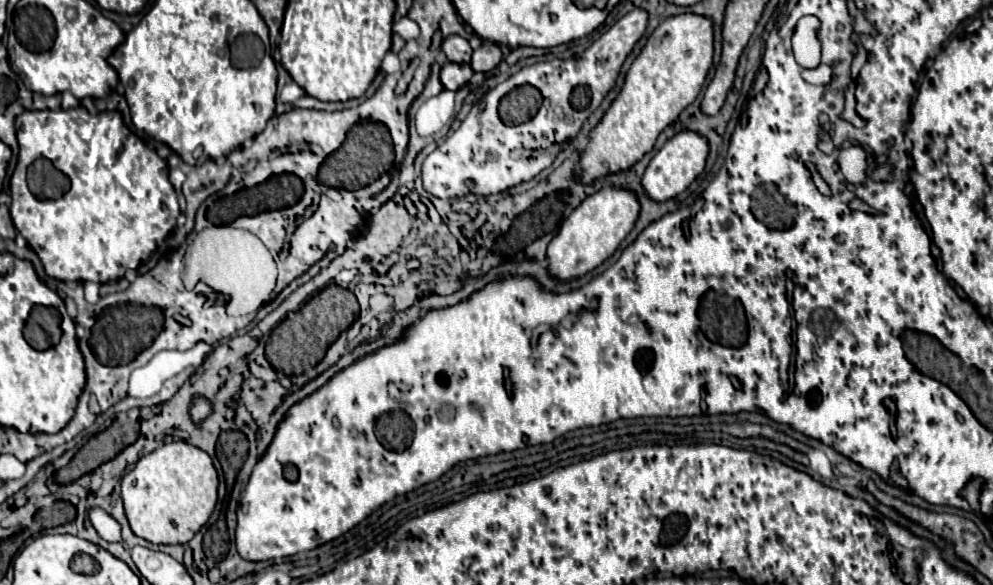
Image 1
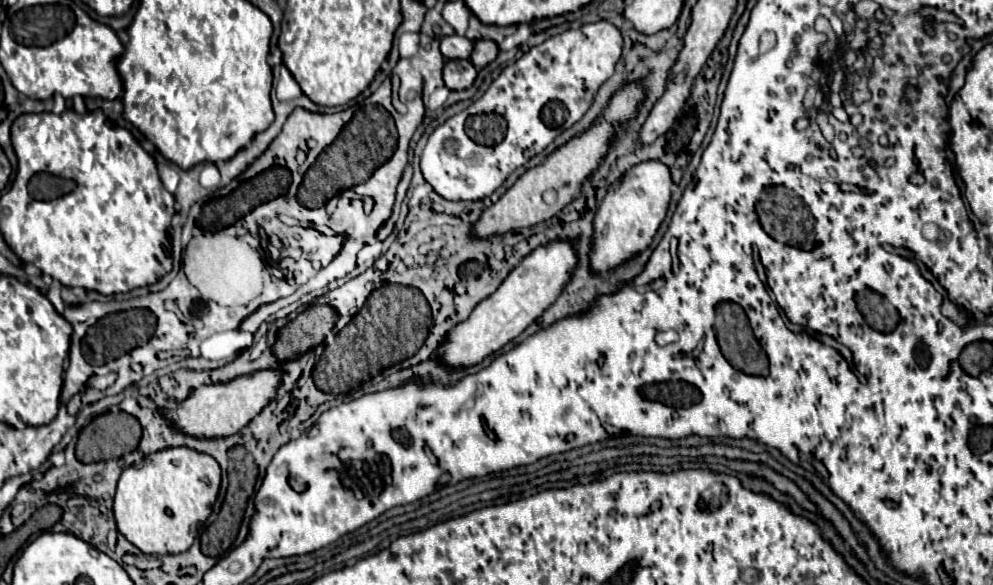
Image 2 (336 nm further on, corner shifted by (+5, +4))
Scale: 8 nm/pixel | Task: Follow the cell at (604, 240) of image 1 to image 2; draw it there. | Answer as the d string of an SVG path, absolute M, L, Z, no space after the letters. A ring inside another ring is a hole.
M555 237L553 241L539 245L509 273L509 277L499 285L499 289L489 295L485 301L481 301L467 321L459 323L449 335L443 347L439 347L439 355L447 365L453 367L469 367L481 363L487 355L495 353L509 341L513 341L517 335L525 331L527 325L531 325L541 313L555 303L555 299L561 295L565 285L571 281L573 271L577 269L577 245L573 241L565 241L561 237Z

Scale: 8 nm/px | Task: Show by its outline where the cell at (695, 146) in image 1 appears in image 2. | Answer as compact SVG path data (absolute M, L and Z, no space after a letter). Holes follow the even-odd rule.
M643 161L641 165L633 165L607 189L603 205L595 215L595 249L591 253L593 271L605 273L633 253L643 251L653 241L671 201L671 185L673 181L667 165L661 165L661 161Z

